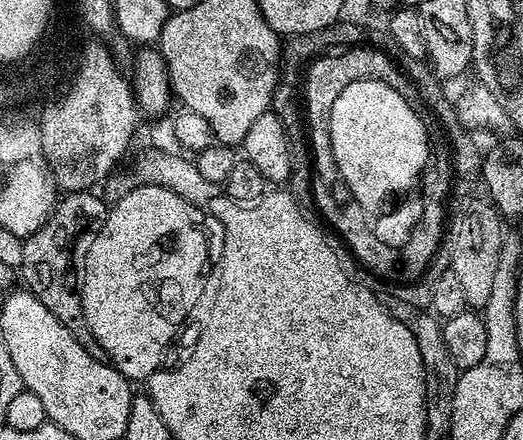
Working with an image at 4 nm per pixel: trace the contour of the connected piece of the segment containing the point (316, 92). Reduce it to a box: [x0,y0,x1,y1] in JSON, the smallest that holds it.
[302,48,401,276]

